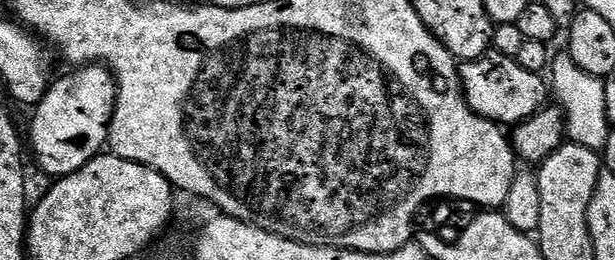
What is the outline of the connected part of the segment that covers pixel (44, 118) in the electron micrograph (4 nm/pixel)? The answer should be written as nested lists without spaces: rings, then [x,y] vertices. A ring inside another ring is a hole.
[[[100,63],[82,65],[69,72],[73,73],[67,74],[66,77],[58,76],[50,84],[43,99],[32,110],[33,122],[29,125],[28,148],[29,145],[33,148],[33,157],[37,160],[38,167],[49,176],[49,179],[60,179],[79,171],[106,148],[109,124],[113,121],[113,112],[117,106],[117,81],[104,65]]]

